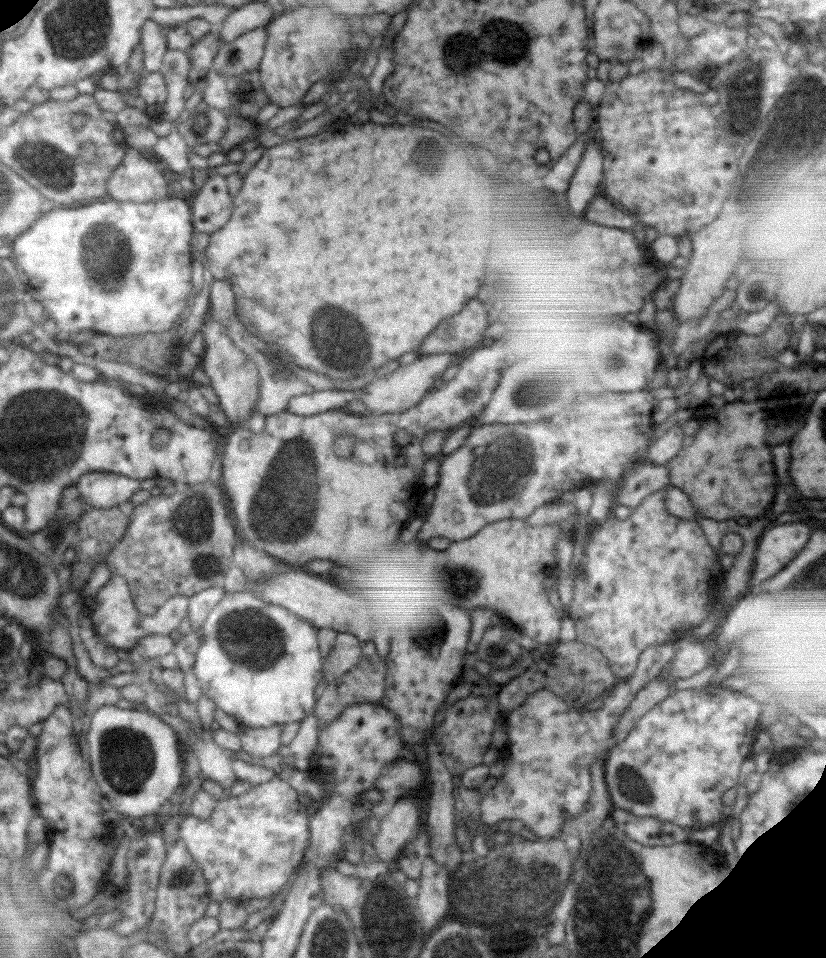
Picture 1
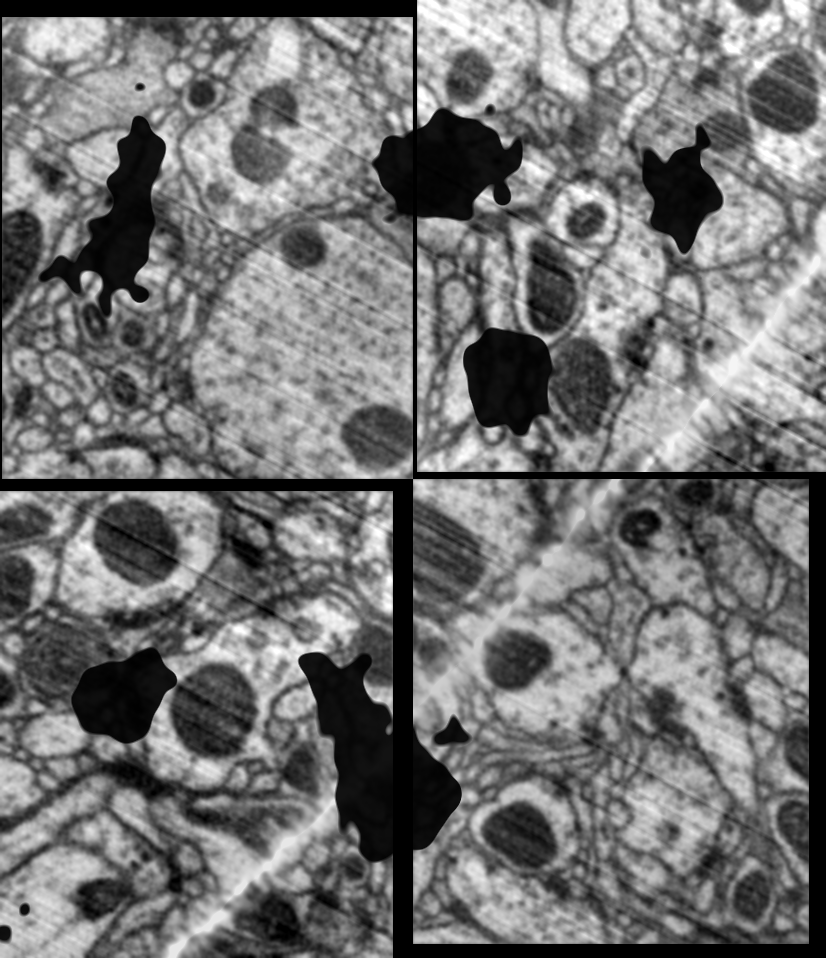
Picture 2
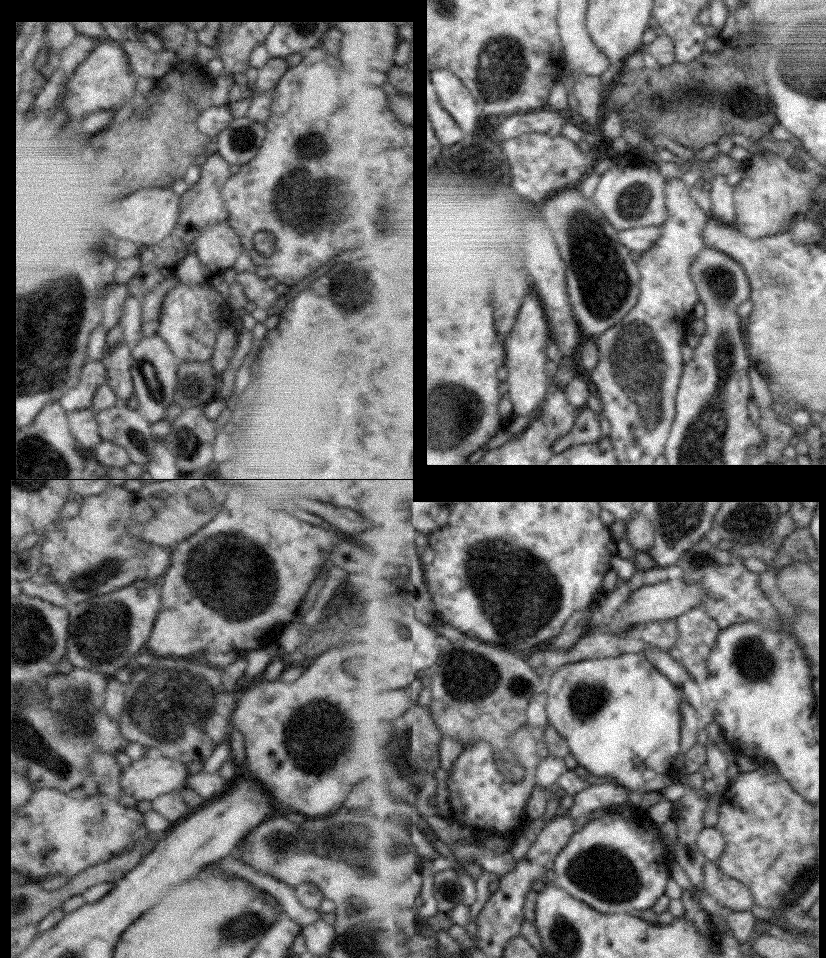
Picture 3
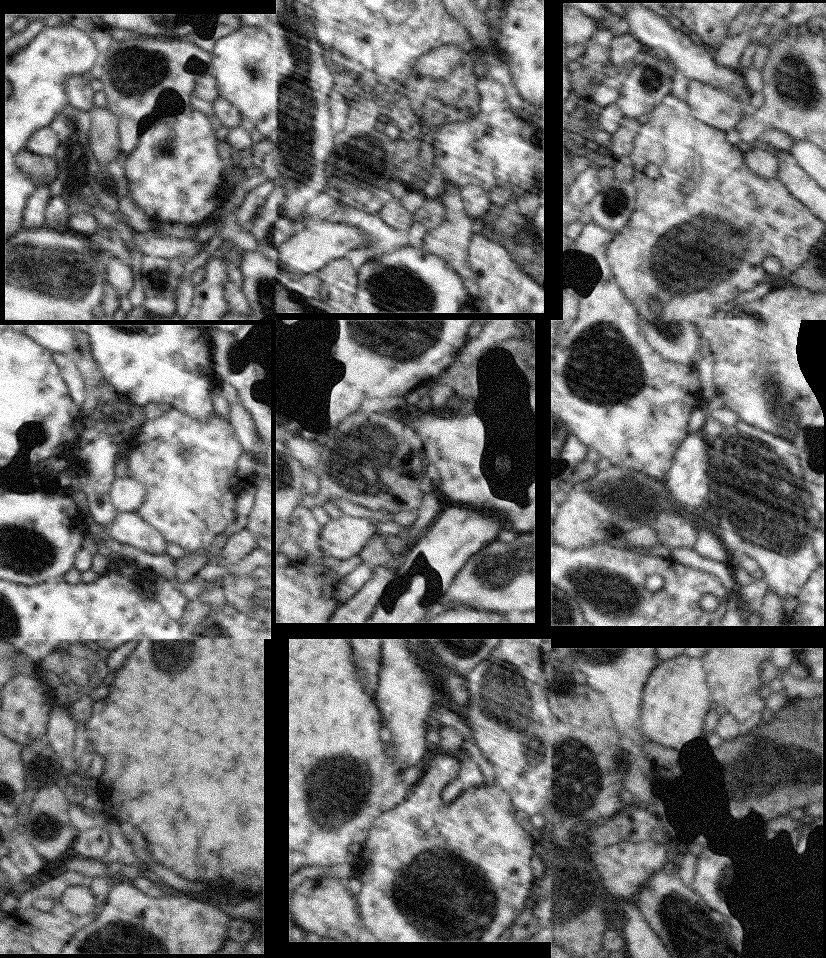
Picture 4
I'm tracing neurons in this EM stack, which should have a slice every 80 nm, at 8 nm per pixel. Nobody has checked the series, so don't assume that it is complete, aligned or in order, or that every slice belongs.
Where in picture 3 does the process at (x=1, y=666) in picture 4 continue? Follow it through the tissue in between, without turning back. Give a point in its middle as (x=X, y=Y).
(x=151, y=306)

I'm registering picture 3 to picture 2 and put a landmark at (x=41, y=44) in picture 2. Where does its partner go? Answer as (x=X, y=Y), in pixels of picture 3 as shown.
(x=71, y=107)

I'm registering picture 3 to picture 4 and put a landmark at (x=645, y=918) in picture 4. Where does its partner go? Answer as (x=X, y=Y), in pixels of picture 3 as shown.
(x=547, y=216)

